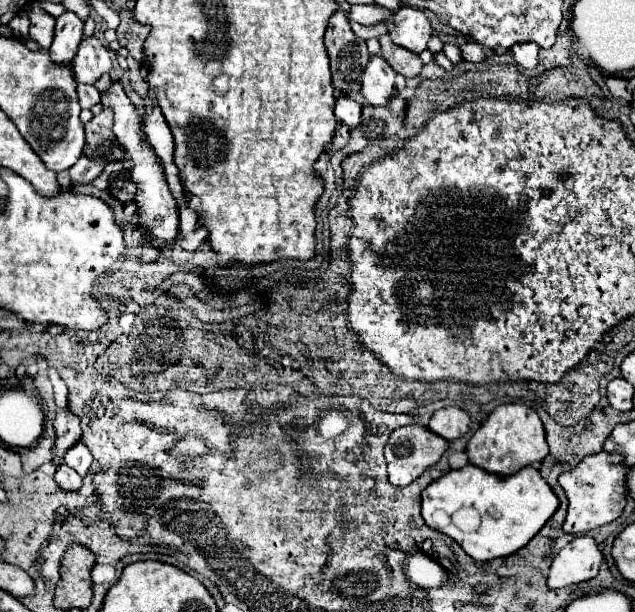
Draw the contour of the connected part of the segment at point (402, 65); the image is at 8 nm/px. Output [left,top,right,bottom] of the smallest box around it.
[380,34,424,78]

